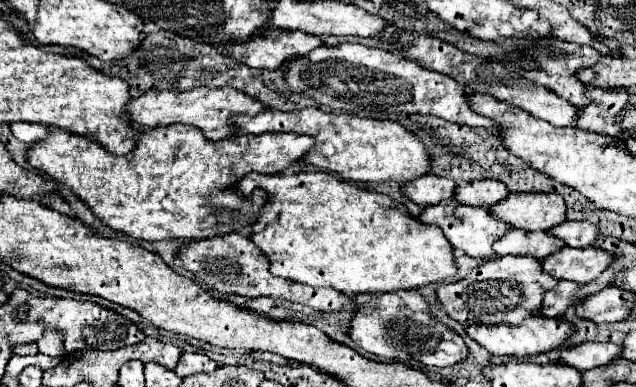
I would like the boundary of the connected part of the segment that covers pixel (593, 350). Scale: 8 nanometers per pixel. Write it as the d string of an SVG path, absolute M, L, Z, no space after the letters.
M580 343L578 347L564 349L560 353L560 361L564 365L572 365L578 371L588 371L594 367L608 365L610 361L620 357L620 345L616 343Z

